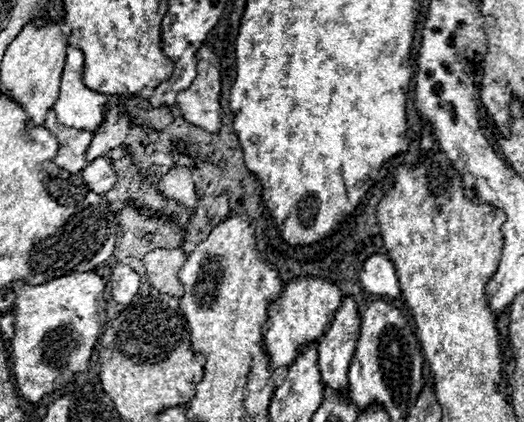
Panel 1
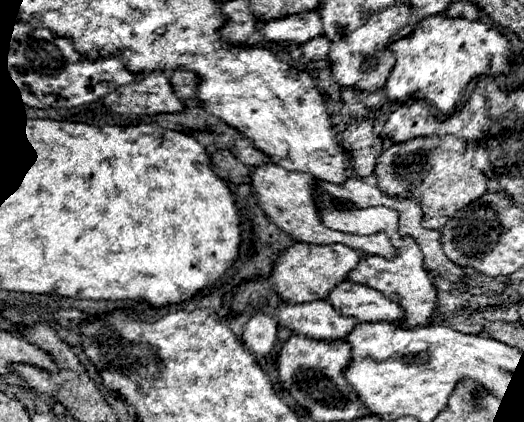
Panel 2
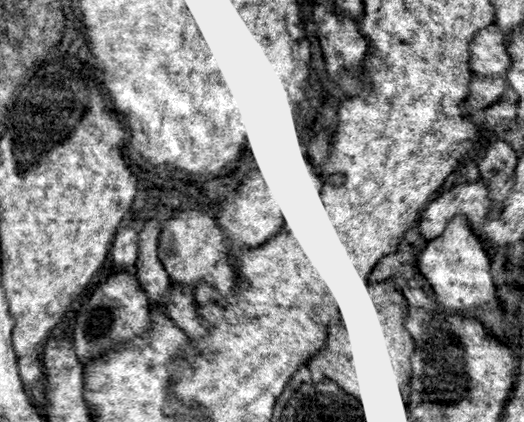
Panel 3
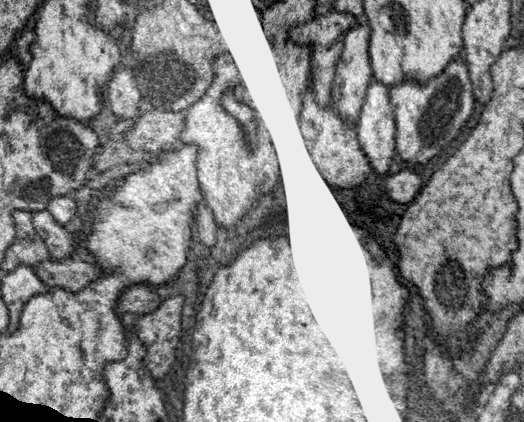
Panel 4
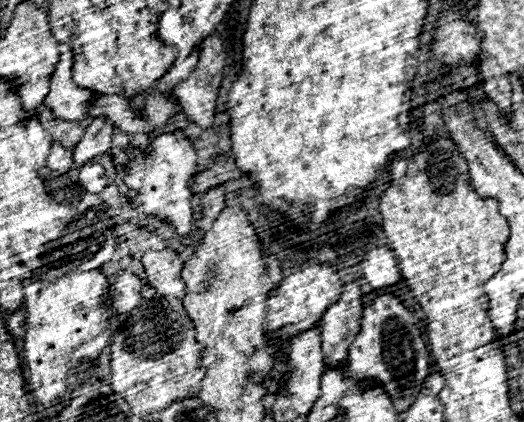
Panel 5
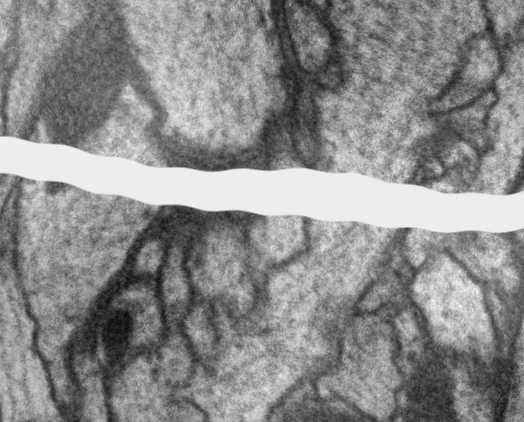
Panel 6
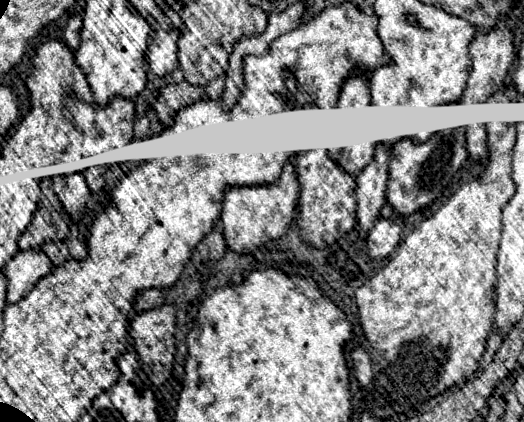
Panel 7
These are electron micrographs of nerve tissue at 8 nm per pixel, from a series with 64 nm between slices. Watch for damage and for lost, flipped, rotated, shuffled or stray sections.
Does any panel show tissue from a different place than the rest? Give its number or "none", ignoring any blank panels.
none

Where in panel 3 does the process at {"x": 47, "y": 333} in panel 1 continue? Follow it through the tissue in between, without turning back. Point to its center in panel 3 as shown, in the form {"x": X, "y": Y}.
{"x": 456, "y": 263}

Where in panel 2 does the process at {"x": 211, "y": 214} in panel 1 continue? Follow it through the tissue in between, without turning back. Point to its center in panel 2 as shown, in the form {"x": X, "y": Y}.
{"x": 248, "y": 154}

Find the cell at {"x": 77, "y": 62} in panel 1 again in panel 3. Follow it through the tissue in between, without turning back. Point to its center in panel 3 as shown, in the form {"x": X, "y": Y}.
{"x": 487, "y": 50}

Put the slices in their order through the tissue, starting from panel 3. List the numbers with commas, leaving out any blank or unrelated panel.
3, 6, 7, 2, 4, 5, 1

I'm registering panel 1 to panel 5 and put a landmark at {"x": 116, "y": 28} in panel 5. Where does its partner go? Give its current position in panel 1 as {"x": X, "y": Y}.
{"x": 118, "y": 32}

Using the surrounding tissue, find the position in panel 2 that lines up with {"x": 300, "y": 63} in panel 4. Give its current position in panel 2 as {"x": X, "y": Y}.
{"x": 391, "y": 257}

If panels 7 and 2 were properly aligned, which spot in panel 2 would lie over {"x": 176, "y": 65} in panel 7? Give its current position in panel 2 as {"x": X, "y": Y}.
{"x": 398, "y": 138}

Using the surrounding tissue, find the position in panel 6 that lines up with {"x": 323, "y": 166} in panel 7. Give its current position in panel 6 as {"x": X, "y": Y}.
{"x": 229, "y": 306}

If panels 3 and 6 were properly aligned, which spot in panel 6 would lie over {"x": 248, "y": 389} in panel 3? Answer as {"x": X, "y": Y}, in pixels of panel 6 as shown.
{"x": 243, "y": 396}

